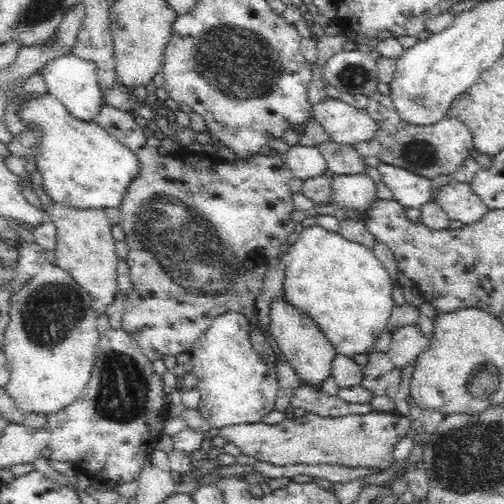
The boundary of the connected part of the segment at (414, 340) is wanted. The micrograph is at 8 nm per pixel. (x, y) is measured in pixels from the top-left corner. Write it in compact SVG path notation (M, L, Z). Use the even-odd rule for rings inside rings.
M408 324L397 328L390 338L388 354L394 369L399 371L407 366L414 358L428 346L428 338L417 324Z

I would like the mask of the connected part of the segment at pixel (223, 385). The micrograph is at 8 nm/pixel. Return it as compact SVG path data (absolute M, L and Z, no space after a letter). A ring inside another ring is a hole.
M224 311L210 322L207 330L188 352L201 394L198 410L211 428L262 422L262 418L275 410L279 384L277 365L266 362L252 346L252 326L242 312Z

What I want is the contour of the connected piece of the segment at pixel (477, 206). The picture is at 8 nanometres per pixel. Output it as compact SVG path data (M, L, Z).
M456 179L436 190L434 201L442 207L448 220L458 220L466 226L480 220L487 211L482 201L470 190L470 185Z

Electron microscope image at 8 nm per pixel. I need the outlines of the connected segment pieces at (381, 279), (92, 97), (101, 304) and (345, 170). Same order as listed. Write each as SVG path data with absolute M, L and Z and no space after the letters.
M315 225L304 228L292 245L285 246L280 258L286 267L283 284L285 297L294 306L310 314L337 354L351 358L355 354L366 354L378 336L385 331L386 320L395 305L394 278L375 257L373 250L360 242L352 242L339 233Z
M74 53L51 60L42 68L48 94L62 103L76 118L91 121L105 105L104 92L97 76L97 66L92 60L82 60Z
M36 185L34 194L42 206L46 219L57 231L55 256L56 265L69 272L78 284L91 295L91 305L98 315L106 312L106 306L118 301L116 264L118 258L115 253L116 241L111 236L112 225L105 209L78 208L65 203L56 202L45 189L45 186Z
M332 141L319 146L326 157L327 168L335 175L358 174L365 172L363 156L356 152L353 145L345 145Z

